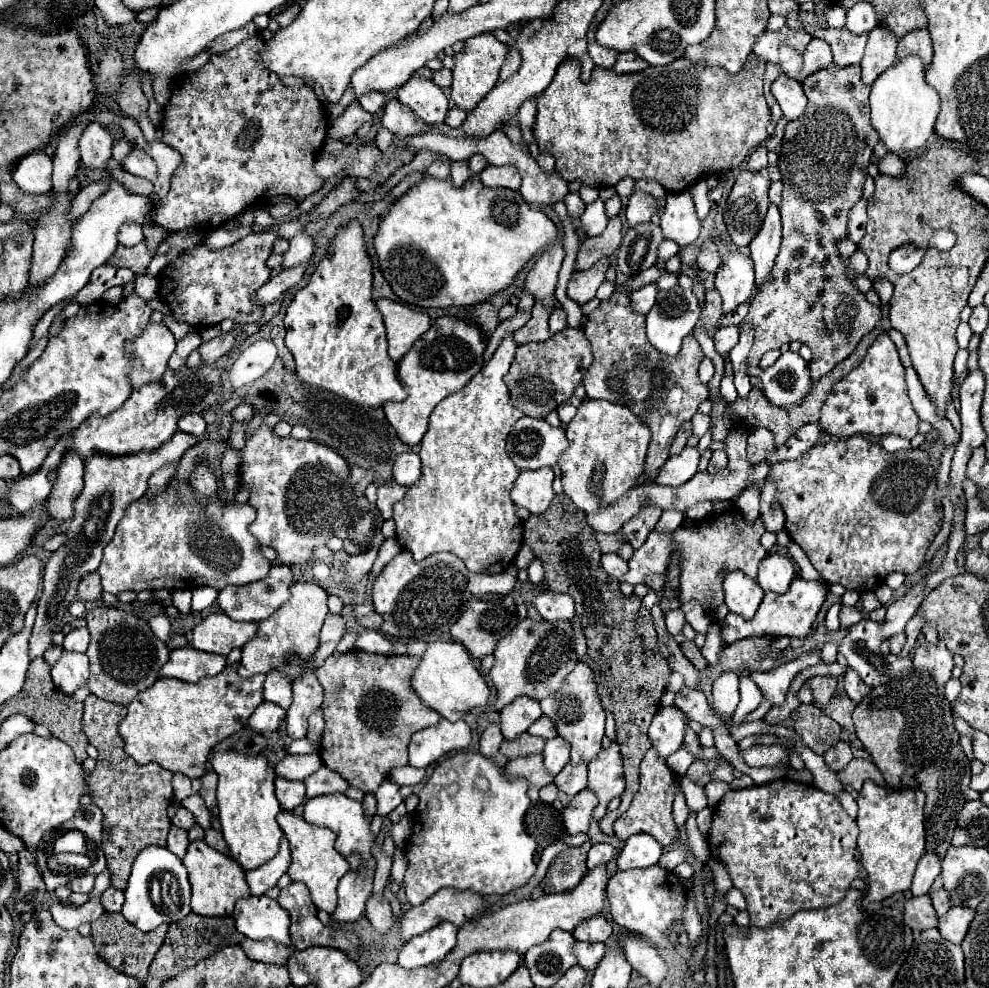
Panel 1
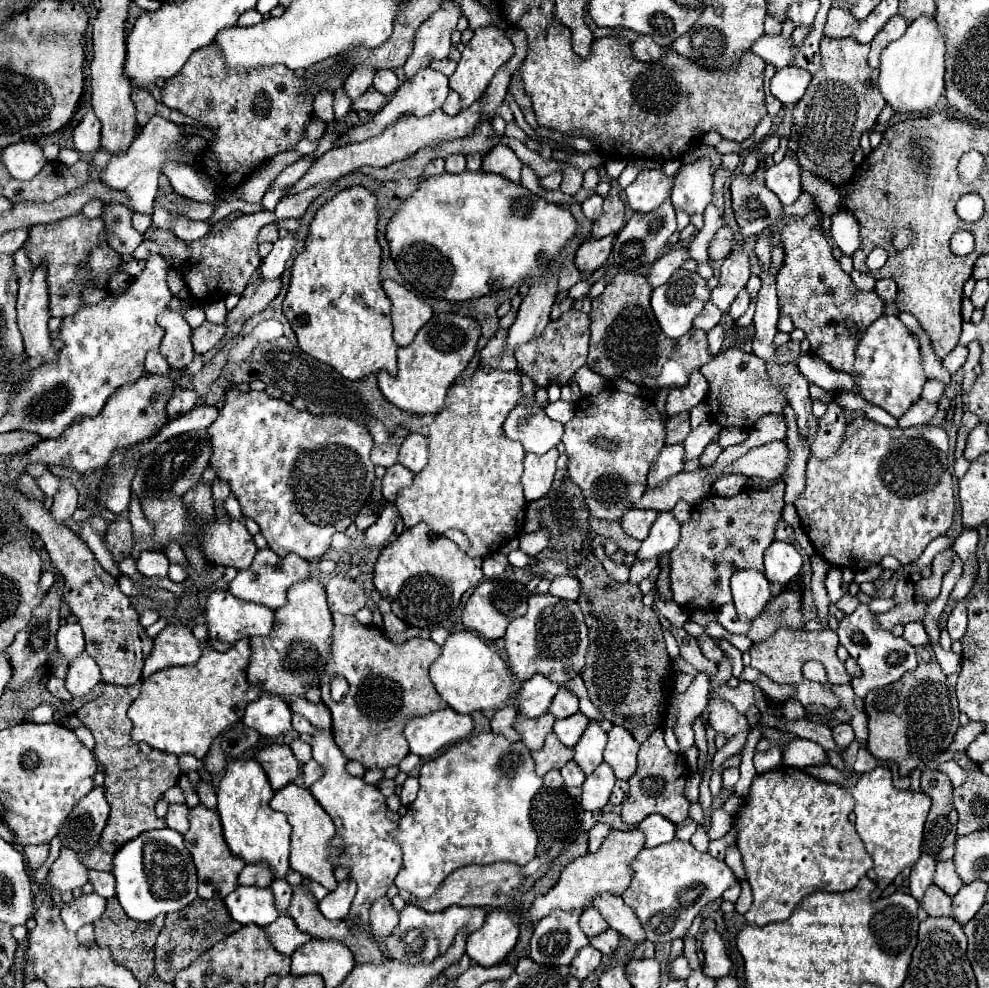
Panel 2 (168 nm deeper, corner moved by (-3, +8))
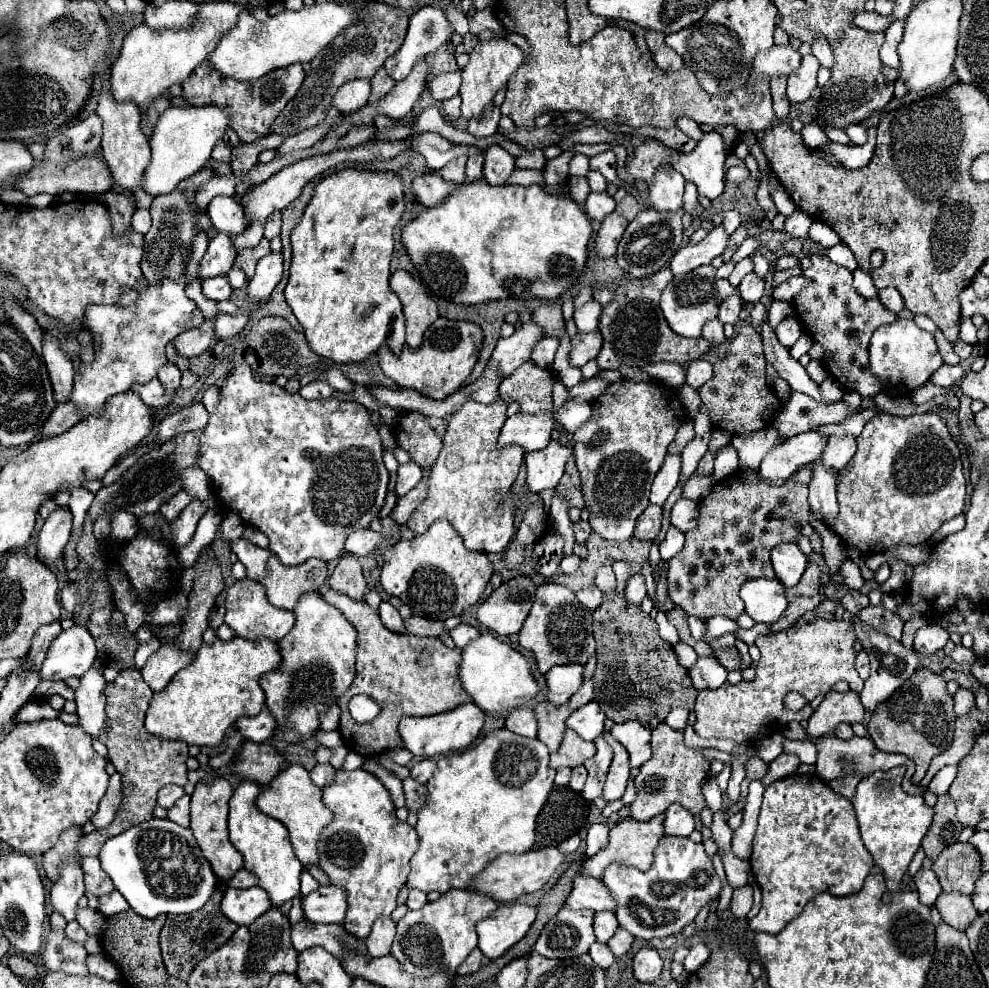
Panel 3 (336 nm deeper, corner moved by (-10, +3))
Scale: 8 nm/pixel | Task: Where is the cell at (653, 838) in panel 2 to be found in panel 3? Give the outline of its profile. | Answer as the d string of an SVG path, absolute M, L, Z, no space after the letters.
M671 804L665 812L665 834L667 836L689 836L693 830L695 830L693 814L681 804Z

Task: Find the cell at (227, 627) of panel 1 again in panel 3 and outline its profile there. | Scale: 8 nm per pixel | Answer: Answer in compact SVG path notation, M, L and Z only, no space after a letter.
M249 578L245 580L237 580L225 594L225 624L229 624L235 630L235 636L247 638L247 640L257 640L259 638L269 638L269 640L281 640L285 634L289 634L289 630L295 624L295 616L291 610L283 610L277 606L271 606L267 596L265 596L265 588L261 586L261 582L253 582Z

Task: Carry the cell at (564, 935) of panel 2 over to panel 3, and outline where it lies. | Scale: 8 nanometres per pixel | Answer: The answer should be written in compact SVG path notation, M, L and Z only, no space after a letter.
M561 908L555 918L545 924L539 940L533 946L535 952L545 958L571 958L587 952L595 942L593 914L593 910Z

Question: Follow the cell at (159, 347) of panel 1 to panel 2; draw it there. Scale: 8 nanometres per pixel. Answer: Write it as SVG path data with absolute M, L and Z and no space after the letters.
M158 347L148 351L144 369L146 369L146 373L152 373L152 375L170 375L170 367L168 367L168 363L166 363L166 359L162 357L162 353L160 353Z

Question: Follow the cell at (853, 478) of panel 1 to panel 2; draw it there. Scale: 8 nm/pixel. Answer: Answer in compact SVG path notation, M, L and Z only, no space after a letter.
M856 419L846 427L838 451L828 459L810 455L806 467L806 487L794 501L804 533L808 533L814 553L832 567L852 569L854 573L878 565L886 555L896 557L902 565L918 561L928 543L944 535L954 517L952 475L948 473L948 435L934 425L910 429L888 429L870 419Z

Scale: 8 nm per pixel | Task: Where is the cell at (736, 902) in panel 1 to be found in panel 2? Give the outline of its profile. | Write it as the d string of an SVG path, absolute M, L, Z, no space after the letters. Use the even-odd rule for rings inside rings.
M676 839L668 845L660 845L658 849L642 849L630 867L634 871L632 883L622 893L622 899L640 917L640 923L646 929L646 937L652 943L682 939L700 909L706 903L720 899L726 889L738 883L724 861L716 861L714 857L710 857L710 853L696 851L692 843ZM680 867L684 867L684 871Z

